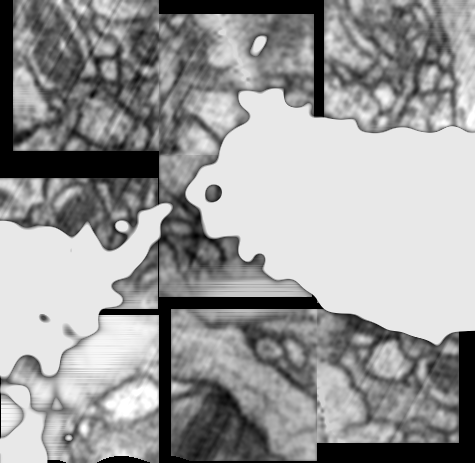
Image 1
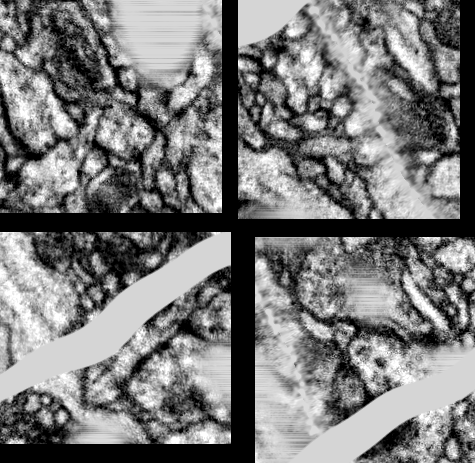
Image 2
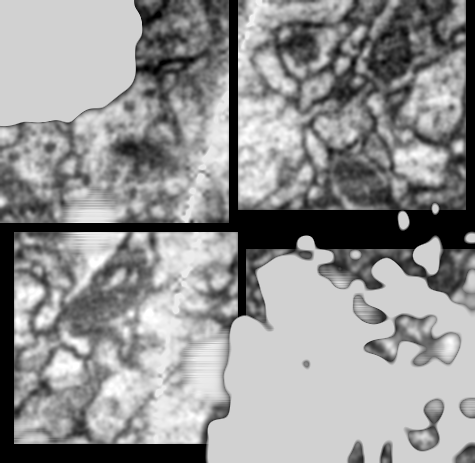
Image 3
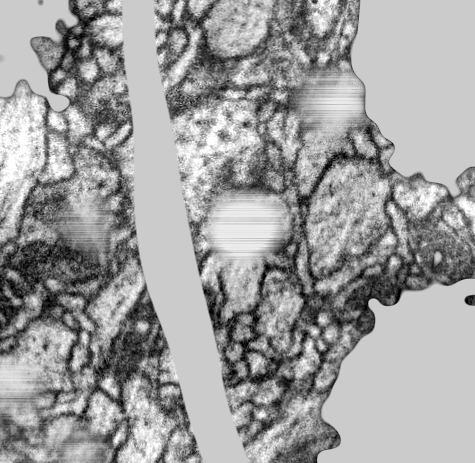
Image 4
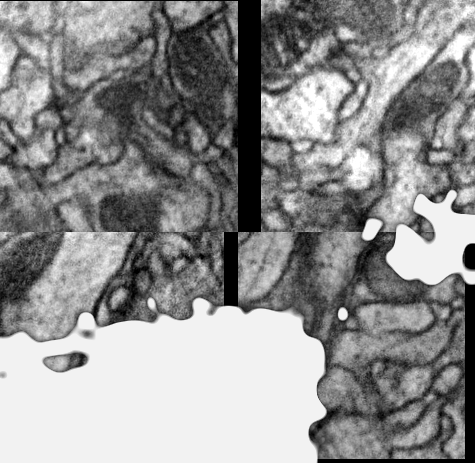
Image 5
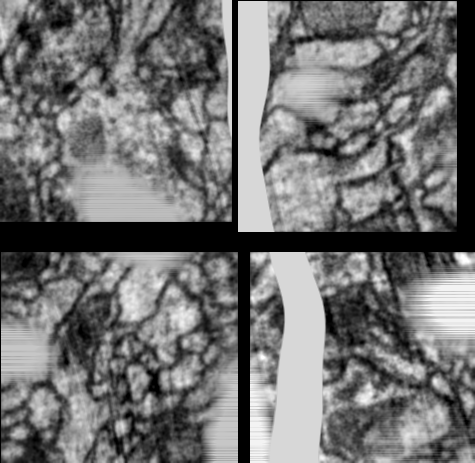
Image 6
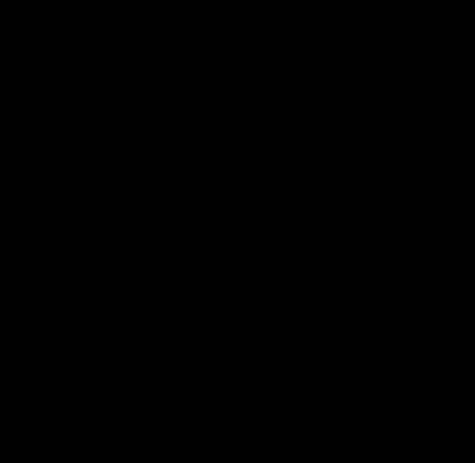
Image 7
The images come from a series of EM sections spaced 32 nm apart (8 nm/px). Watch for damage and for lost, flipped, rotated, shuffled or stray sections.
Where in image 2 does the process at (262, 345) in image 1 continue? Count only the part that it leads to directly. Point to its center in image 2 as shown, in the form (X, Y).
(311, 170)

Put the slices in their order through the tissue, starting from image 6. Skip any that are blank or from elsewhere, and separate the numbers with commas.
6, 5, 4, 3, 2, 1

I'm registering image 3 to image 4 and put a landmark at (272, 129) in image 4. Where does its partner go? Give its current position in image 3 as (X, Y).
(173, 99)

